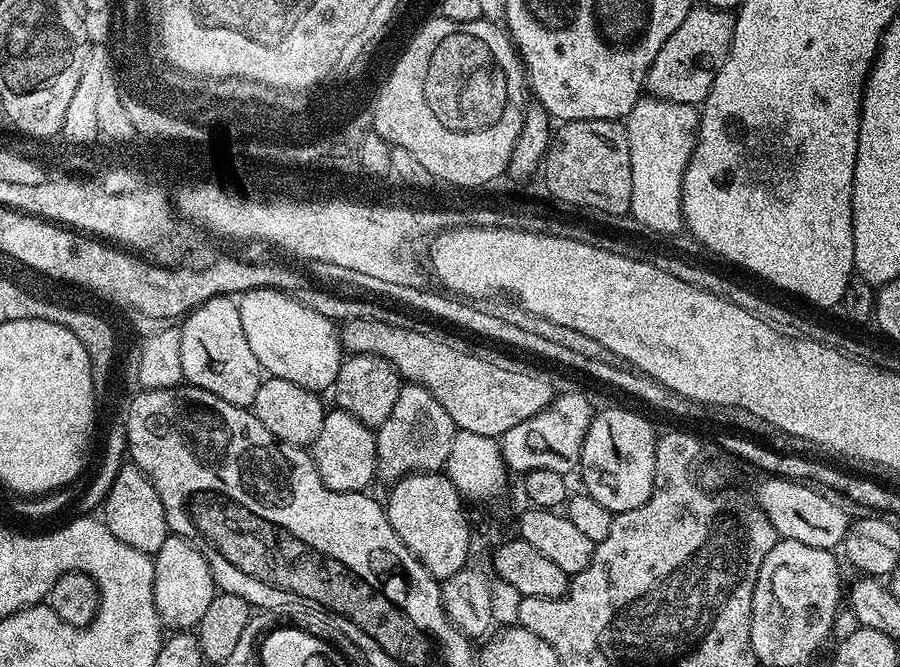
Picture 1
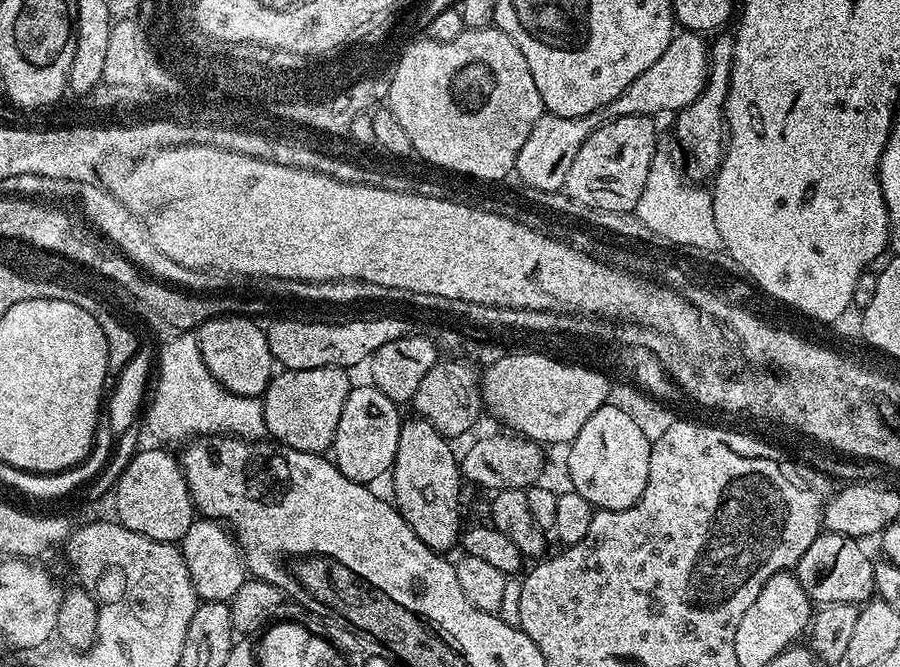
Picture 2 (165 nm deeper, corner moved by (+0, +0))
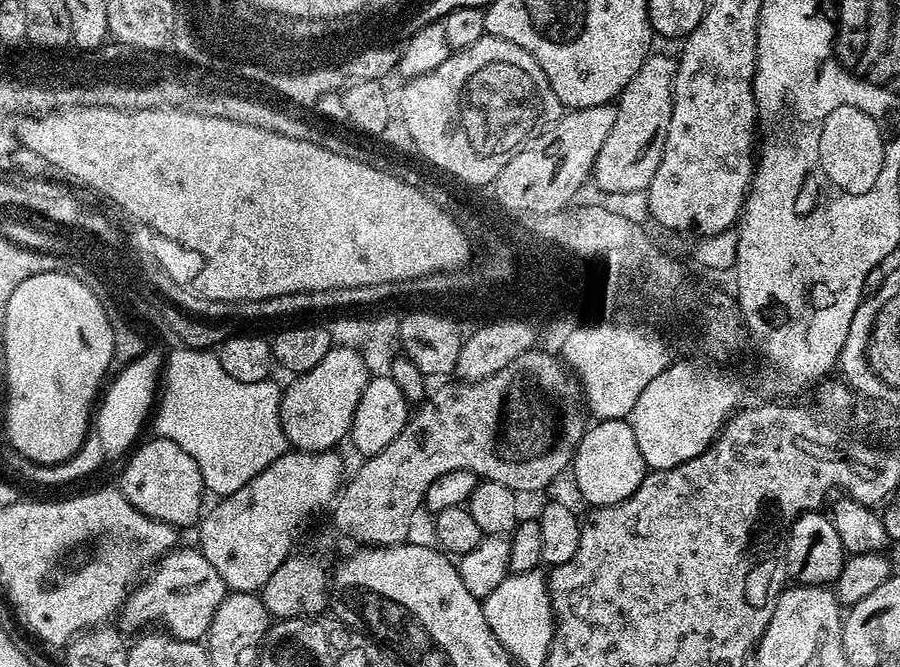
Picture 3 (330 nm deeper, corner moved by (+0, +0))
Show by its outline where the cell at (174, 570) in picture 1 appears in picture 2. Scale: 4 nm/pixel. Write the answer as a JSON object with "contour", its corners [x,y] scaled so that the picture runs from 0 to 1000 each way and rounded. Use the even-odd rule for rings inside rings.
{"contour":[[[230,777],[214,778],[211,795],[207,795],[204,808],[199,811],[198,820],[211,855],[218,892],[223,901],[253,903],[260,891],[264,891],[264,879],[269,879],[273,868],[271,837],[267,832],[267,817],[250,787]]]}

